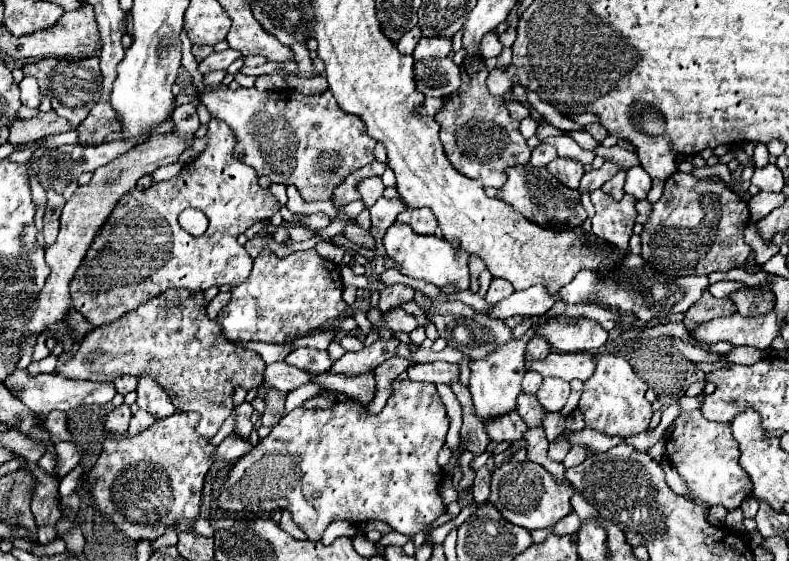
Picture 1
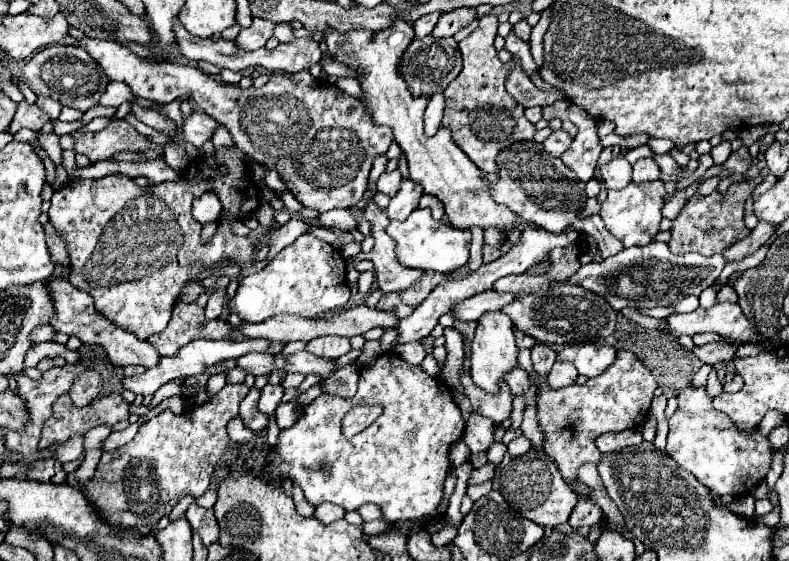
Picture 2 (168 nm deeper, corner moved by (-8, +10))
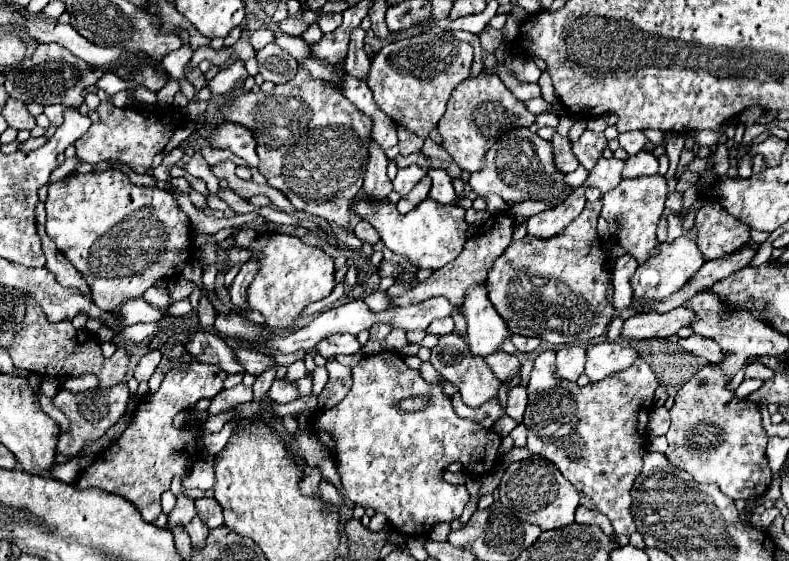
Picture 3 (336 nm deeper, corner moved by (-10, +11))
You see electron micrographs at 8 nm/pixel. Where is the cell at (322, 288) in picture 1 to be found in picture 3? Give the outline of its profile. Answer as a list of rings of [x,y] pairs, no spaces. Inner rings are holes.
[[[264,232],[248,248],[234,244],[224,252],[227,257],[225,269],[243,265],[253,258],[258,260],[258,274],[248,288],[248,304],[252,310],[260,312],[266,318],[266,324],[270,324],[272,328],[290,328],[308,304],[326,298],[336,284],[334,260],[320,248],[306,246],[294,234]]]

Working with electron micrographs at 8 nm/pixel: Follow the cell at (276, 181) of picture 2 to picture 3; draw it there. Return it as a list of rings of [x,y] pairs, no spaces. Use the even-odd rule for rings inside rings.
[[[232,122],[222,124],[220,128],[216,128],[208,134],[208,140],[214,148],[228,148],[236,156],[244,158],[250,166],[254,166],[254,168],[258,166],[258,162],[256,162],[256,140],[246,126],[232,124]]]

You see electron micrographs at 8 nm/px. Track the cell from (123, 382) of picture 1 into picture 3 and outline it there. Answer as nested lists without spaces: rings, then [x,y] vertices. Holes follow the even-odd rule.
[[[152,350],[150,354],[142,356],[140,362],[138,362],[138,366],[136,366],[136,370],[134,370],[134,378],[136,378],[138,382],[150,380],[150,376],[154,374],[160,358],[162,358],[162,352],[160,352],[160,350]]]

